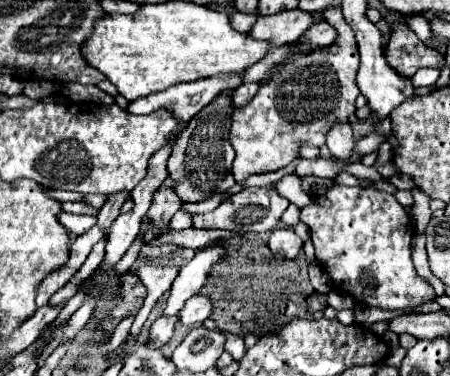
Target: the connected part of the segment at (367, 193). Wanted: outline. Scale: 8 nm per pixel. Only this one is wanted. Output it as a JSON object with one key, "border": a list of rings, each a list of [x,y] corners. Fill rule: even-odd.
{"border":[[[336,184],[324,196],[316,196],[314,202],[302,208],[302,222],[308,224],[316,258],[334,282],[334,288],[352,296],[358,306],[372,306],[382,310],[400,310],[404,314],[416,314],[416,308],[434,300],[434,288],[426,282],[412,264],[412,222],[404,208],[392,194],[378,190],[358,190]]]}

